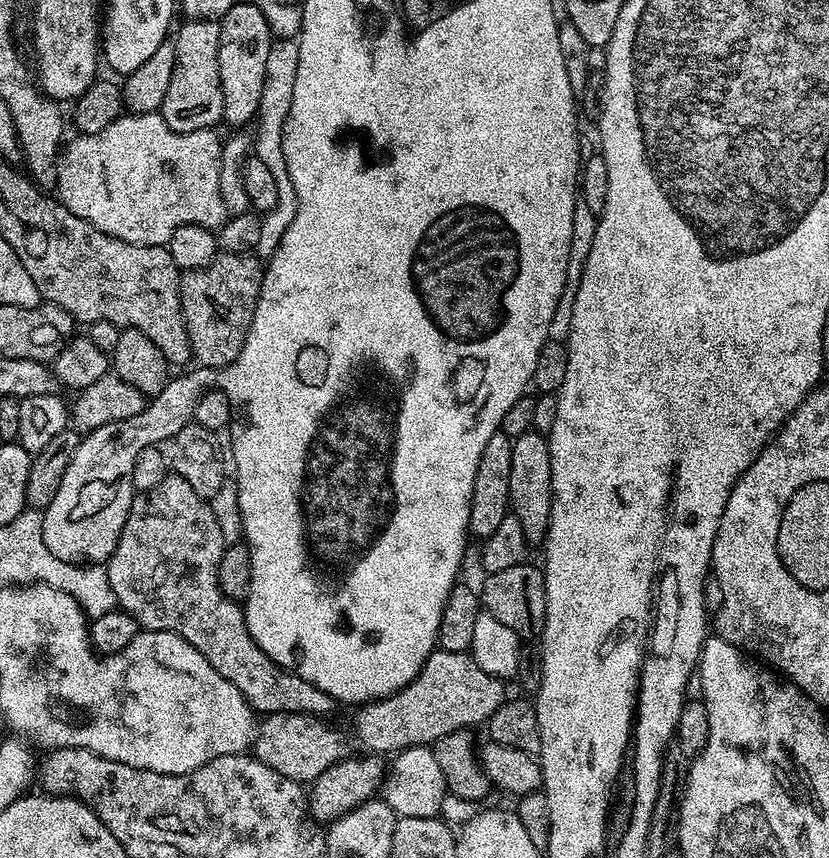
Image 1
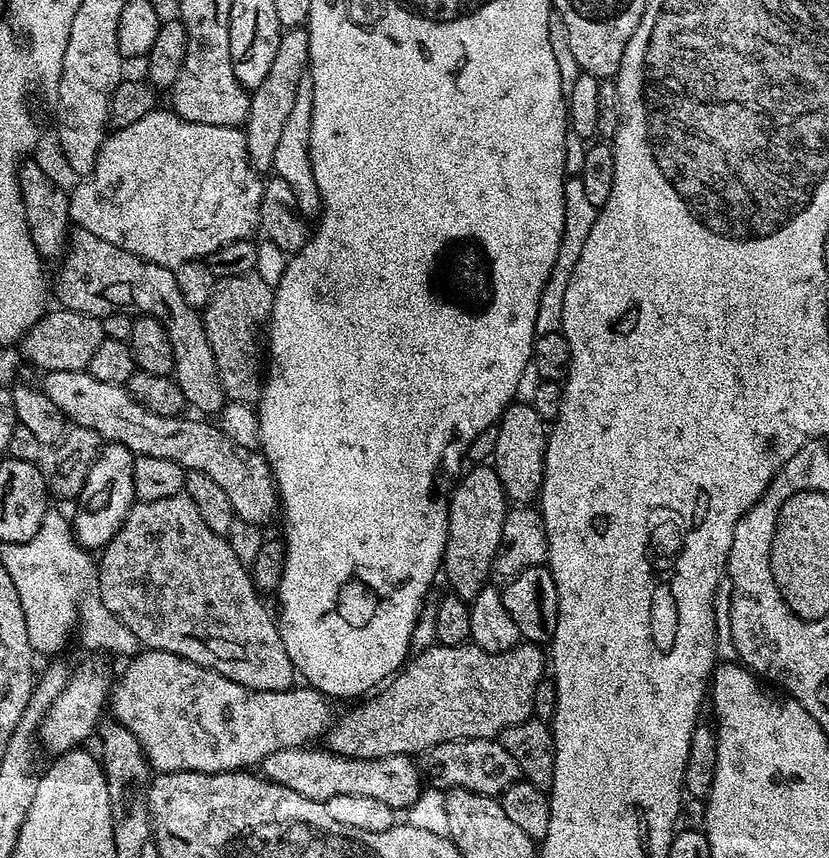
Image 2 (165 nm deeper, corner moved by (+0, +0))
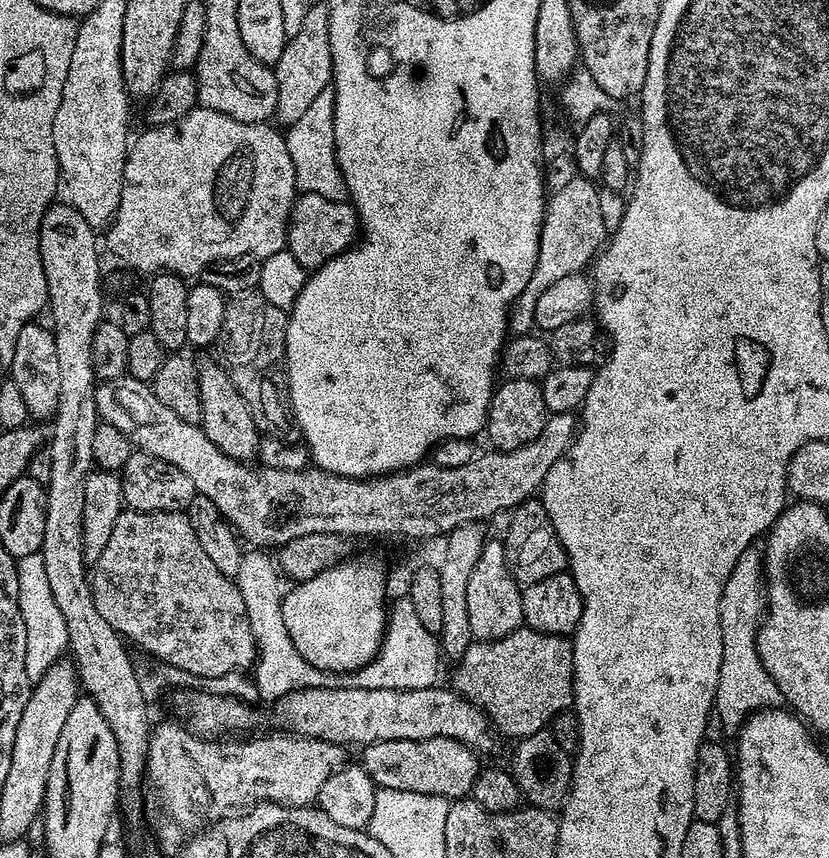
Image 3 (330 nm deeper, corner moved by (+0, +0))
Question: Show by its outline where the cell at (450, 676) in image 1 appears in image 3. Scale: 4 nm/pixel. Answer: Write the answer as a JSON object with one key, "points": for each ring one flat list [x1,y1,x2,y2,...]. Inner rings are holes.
{"points":[[521,626,500,640,473,642,466,654,460,656,455,668,451,687,471,704,481,708,499,735,501,732,504,736,519,738,538,734,549,727,550,721,558,713,572,708,572,645,565,637,547,636,545,632,535,632,532,628]]}

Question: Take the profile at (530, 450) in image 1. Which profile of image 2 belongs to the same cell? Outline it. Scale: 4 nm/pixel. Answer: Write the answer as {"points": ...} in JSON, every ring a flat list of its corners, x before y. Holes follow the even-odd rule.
{"points":[[513,402,501,414,498,423,497,446,491,456,491,463,504,487,509,501,520,506,528,506,539,497,544,481,544,455,548,445,549,429,546,421,534,410,531,403]]}

